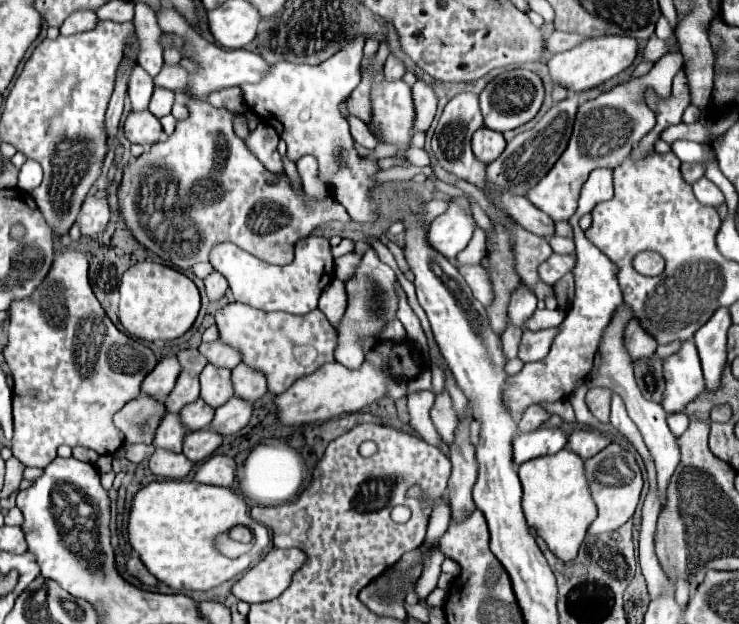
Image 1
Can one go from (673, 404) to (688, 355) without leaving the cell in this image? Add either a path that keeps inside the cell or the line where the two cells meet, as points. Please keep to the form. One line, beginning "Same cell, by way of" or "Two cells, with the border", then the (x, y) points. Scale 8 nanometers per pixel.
Same cell, by way of (680, 399)

